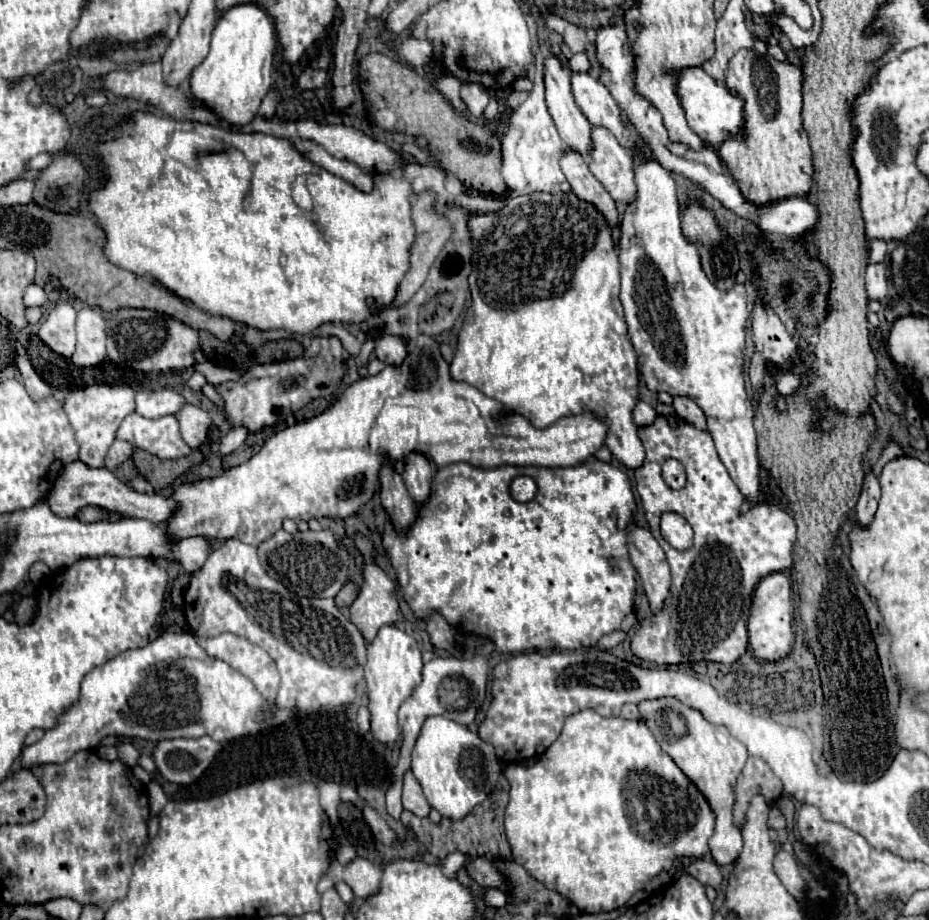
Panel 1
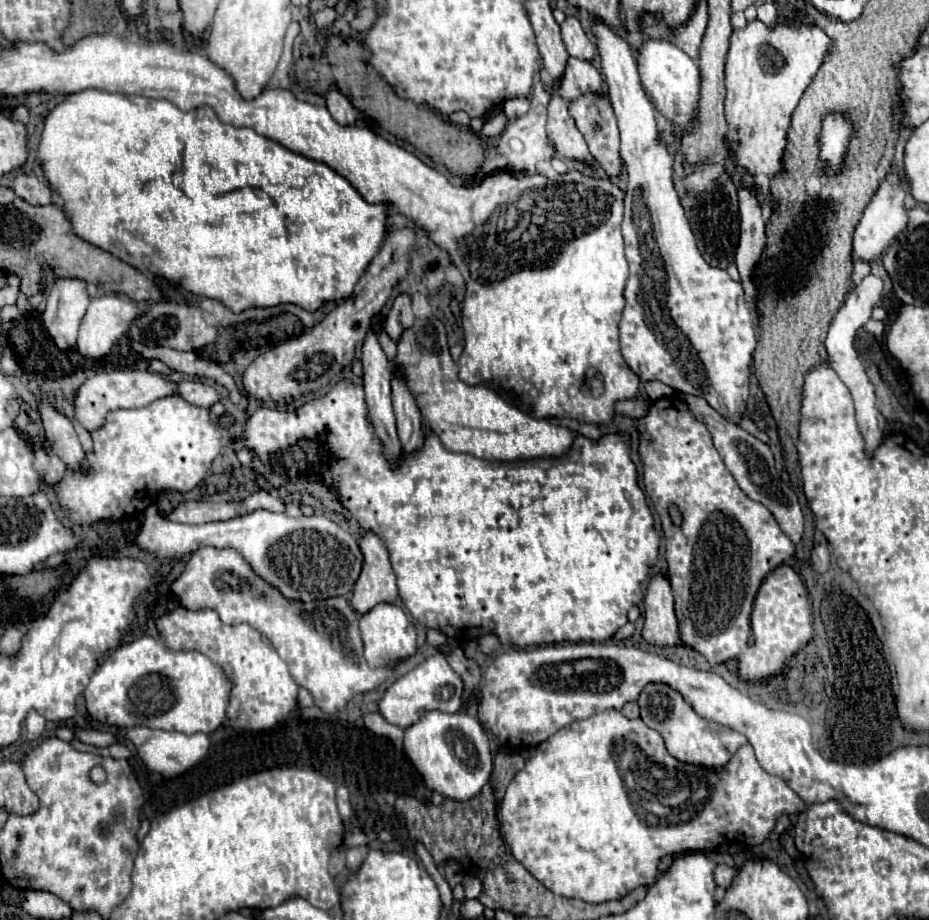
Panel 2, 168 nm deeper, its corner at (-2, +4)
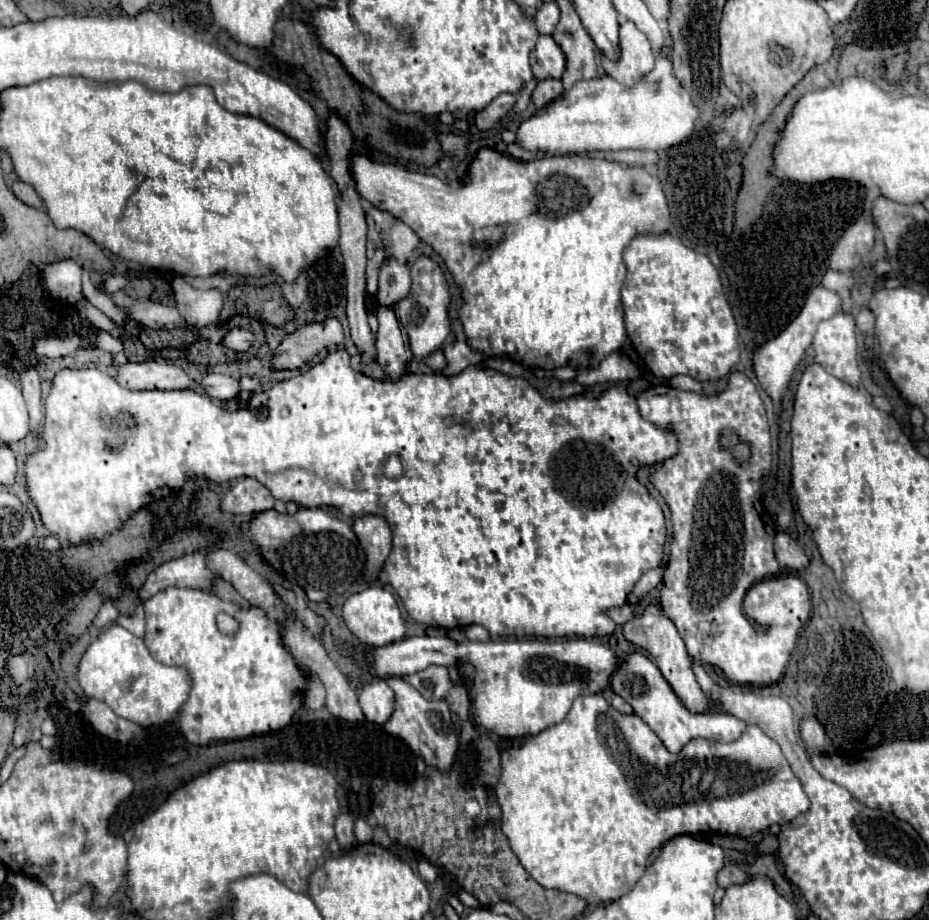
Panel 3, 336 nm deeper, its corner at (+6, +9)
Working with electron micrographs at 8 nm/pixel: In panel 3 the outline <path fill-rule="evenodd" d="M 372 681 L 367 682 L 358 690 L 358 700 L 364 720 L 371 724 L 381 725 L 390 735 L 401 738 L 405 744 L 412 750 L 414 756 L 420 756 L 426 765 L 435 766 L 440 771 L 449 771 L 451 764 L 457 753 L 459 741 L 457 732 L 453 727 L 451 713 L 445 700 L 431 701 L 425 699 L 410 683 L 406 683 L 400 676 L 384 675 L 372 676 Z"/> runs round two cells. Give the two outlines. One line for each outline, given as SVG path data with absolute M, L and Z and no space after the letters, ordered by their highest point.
M372 676L372 680L384 679L394 693L394 710L390 719L384 723L384 730L390 735L401 738L412 750L414 756L420 756L426 765L435 766L440 771L449 771L457 753L459 741L453 727L451 713L445 700L431 701L425 699L410 683L400 676Z
M384 679L367 682L358 692L358 700L364 720L382 727L394 710L394 693Z

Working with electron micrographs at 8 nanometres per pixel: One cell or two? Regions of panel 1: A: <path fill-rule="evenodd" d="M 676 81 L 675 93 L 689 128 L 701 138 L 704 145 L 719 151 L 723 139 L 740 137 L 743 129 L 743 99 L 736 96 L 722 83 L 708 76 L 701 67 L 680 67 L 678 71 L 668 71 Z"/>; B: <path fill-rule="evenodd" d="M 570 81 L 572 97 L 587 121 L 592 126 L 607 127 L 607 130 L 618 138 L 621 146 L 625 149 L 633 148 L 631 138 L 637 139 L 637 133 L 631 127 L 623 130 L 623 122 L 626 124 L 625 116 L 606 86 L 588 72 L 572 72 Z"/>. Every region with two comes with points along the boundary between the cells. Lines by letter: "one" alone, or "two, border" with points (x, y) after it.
A: one
B: one

